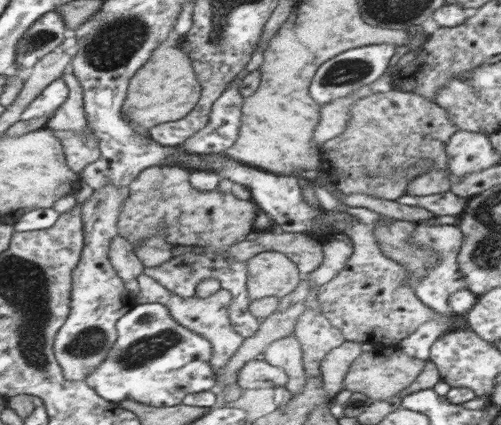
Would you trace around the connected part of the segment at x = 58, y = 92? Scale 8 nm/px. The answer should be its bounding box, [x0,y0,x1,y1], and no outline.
[22,78,70,120]

